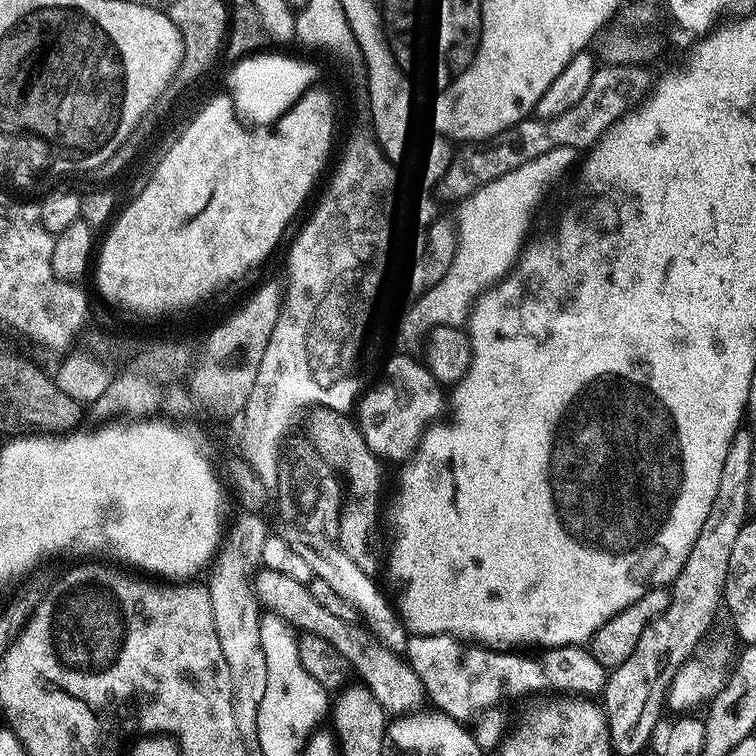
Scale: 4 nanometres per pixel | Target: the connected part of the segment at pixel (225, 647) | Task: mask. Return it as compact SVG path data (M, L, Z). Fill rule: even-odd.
M254 515L258 516L244 516L237 522L206 576L214 606L214 628L218 630L222 654L226 654L226 666L230 666L234 718L238 721L238 730L245 734L255 733L258 706L262 694L266 694L266 654L262 654L260 637L262 605L256 597L256 574L262 568L262 542L270 528L264 525L262 515Z

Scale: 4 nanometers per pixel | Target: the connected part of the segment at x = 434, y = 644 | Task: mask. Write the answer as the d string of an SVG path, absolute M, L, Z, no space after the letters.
M430 633L428 635L417 635L412 634L407 637L406 645L406 659L408 664L418 674L420 681L424 686L424 690L429 701L432 700L437 704L435 706L441 713L445 716L454 720L459 720L461 722L472 722L482 715L486 710L495 708L497 706L503 705L505 702L503 700L516 700L519 696L532 696L535 692L564 692L560 694L571 694L576 698L592 698L592 696L597 692L597 694L603 693L605 681L606 681L606 669L595 660L591 654L591 651L584 646L569 646L566 648L544 648L540 650L537 656L520 656L519 651L516 650L497 650L495 648L486 648L482 644L475 642L469 642L467 640L461 640L458 636L443 636L442 634Z

